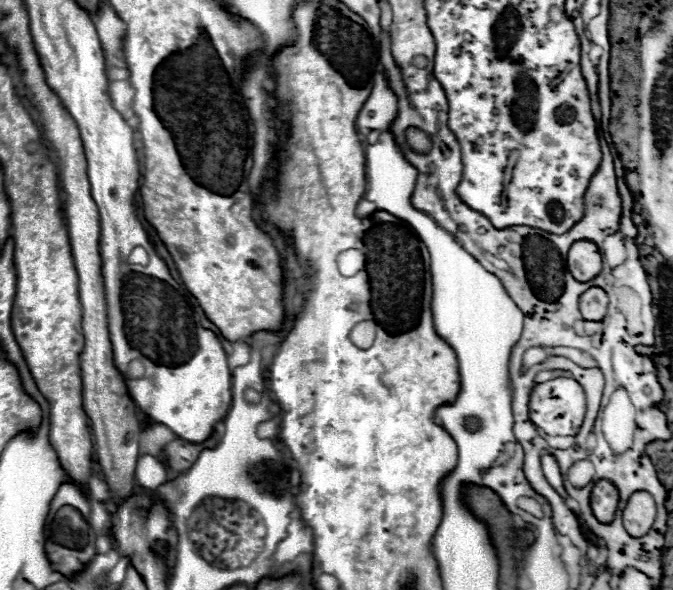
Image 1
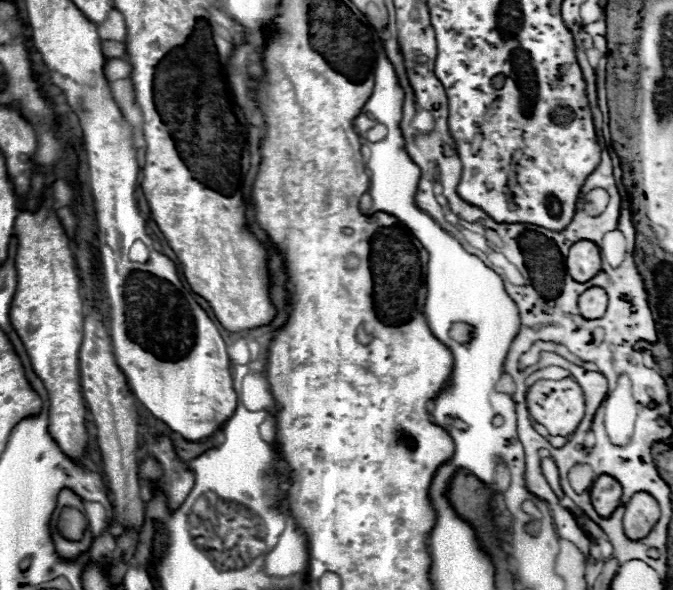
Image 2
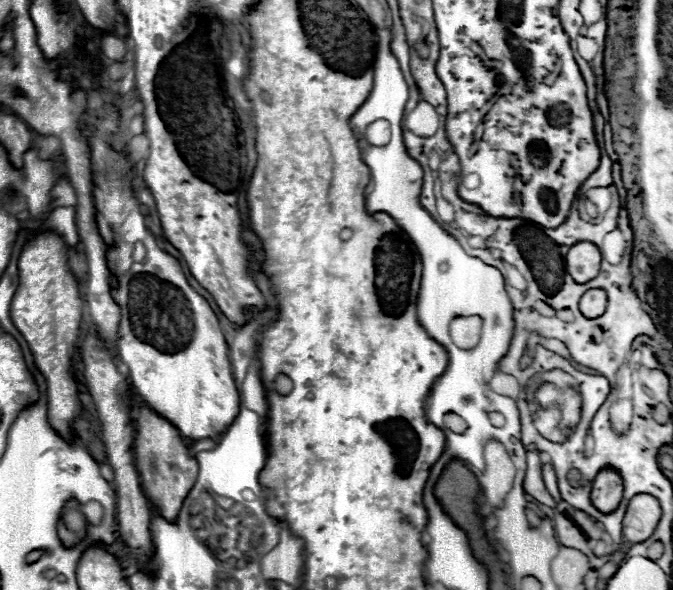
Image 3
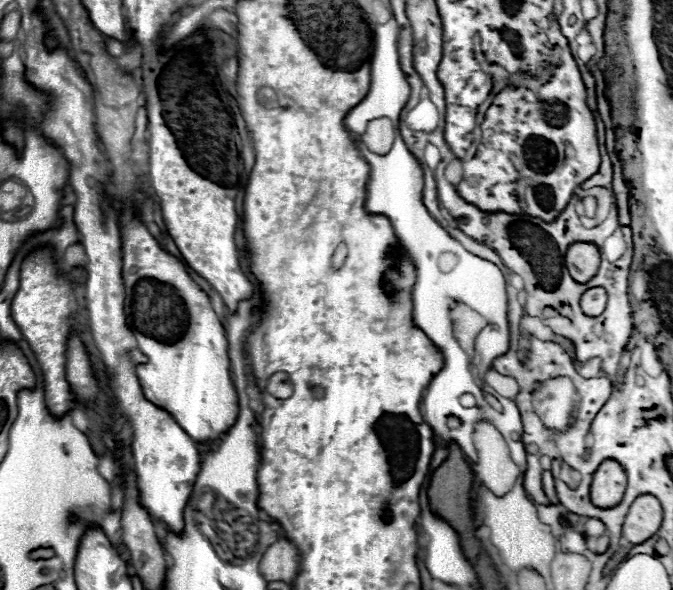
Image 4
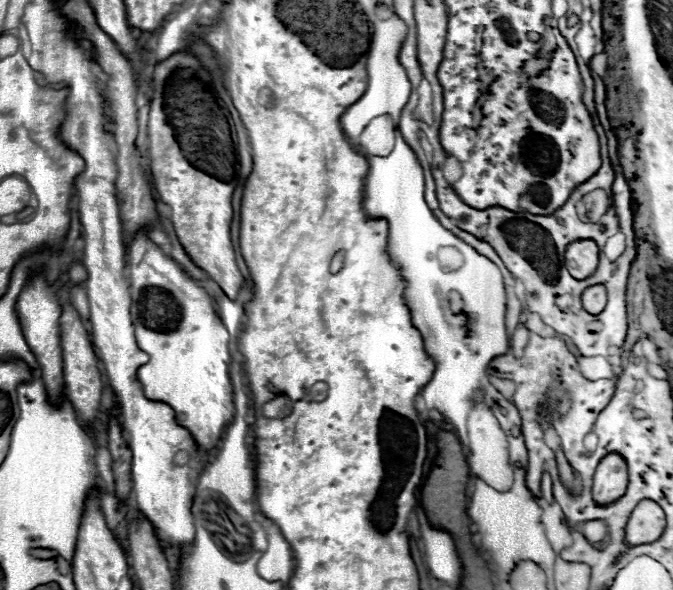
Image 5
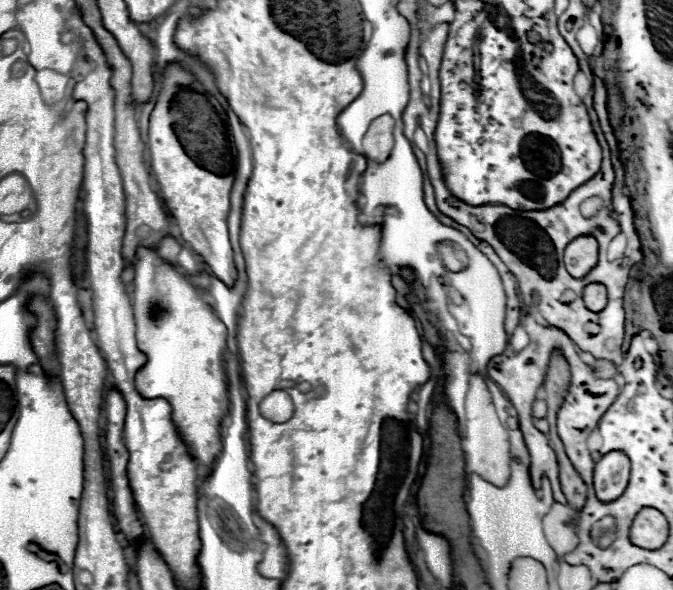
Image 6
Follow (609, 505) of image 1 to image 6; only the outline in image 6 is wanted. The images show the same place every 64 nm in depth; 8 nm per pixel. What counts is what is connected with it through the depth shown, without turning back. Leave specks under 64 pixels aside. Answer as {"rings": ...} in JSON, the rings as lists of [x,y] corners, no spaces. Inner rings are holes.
{"rings":[[[612,450],[604,454],[594,468],[594,490],[596,496],[604,502],[616,500],[622,496],[630,480],[630,460],[624,452]]]}

